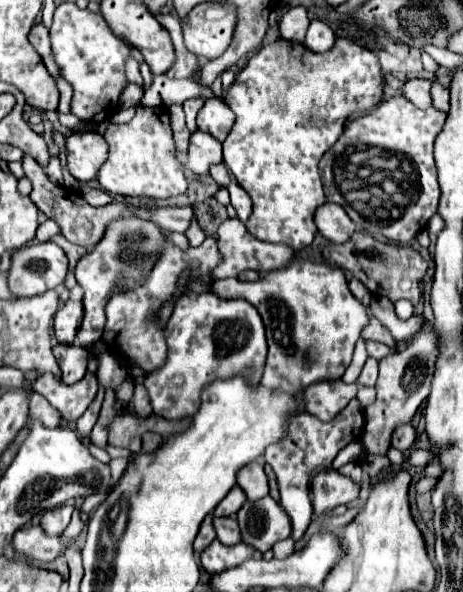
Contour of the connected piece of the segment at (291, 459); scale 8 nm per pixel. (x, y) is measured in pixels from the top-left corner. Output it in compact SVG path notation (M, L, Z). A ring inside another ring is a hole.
M352 400L334 420L322 422L308 412L298 412L292 420L290 434L280 444L272 444L266 448L266 462L272 466L278 488L280 488L280 504L286 514L292 518L292 536L300 540L312 522L312 500L310 500L310 480L316 470L330 468L336 454L358 438L358 428L364 428L364 414L358 400ZM360 414L360 416L358 416Z

